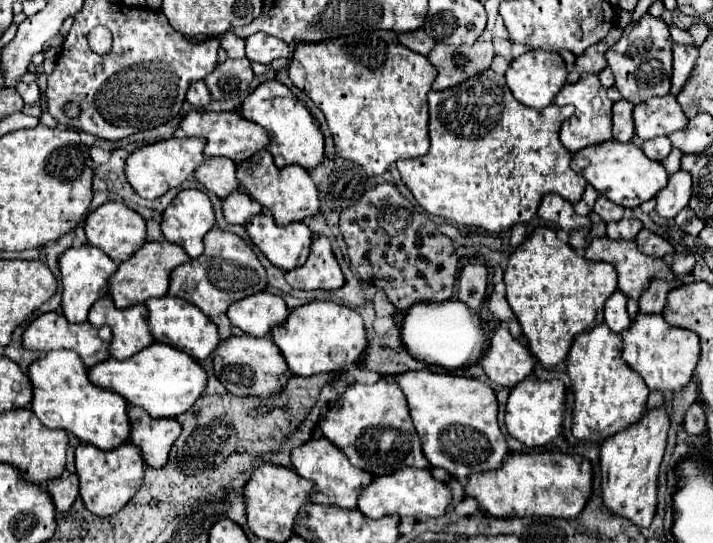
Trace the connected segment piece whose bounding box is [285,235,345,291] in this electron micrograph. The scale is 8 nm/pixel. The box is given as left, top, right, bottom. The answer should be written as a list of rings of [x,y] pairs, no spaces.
[[[315,237],[311,255],[303,267],[285,273],[285,279],[295,289],[315,291],[315,289],[339,289],[345,283],[345,277],[339,269],[339,263],[331,251],[327,237]]]

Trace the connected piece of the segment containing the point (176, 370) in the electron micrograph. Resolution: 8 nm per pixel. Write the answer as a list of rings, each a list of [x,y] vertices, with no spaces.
[[[157,341],[135,353],[131,359],[119,361],[109,357],[99,363],[99,367],[91,367],[89,379],[99,387],[119,393],[129,405],[143,407],[155,417],[177,417],[189,411],[207,387],[207,371],[197,363],[197,359],[191,359],[191,355],[183,355],[183,351],[175,351],[175,347],[167,347],[167,343]]]

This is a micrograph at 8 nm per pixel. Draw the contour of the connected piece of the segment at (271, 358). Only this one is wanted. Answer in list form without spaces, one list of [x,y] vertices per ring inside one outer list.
[[[249,335],[231,337],[215,351],[215,375],[225,385],[225,389],[233,395],[241,397],[259,397],[269,399],[279,395],[287,387],[291,379],[291,371],[287,363],[283,363],[283,355],[273,339],[255,339]]]

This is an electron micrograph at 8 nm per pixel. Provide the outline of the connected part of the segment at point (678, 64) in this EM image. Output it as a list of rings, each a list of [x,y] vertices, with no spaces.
[[[673,43],[673,85],[671,95],[677,95],[687,81],[687,75],[691,73],[691,67],[697,59],[697,47],[695,45],[679,45]]]

